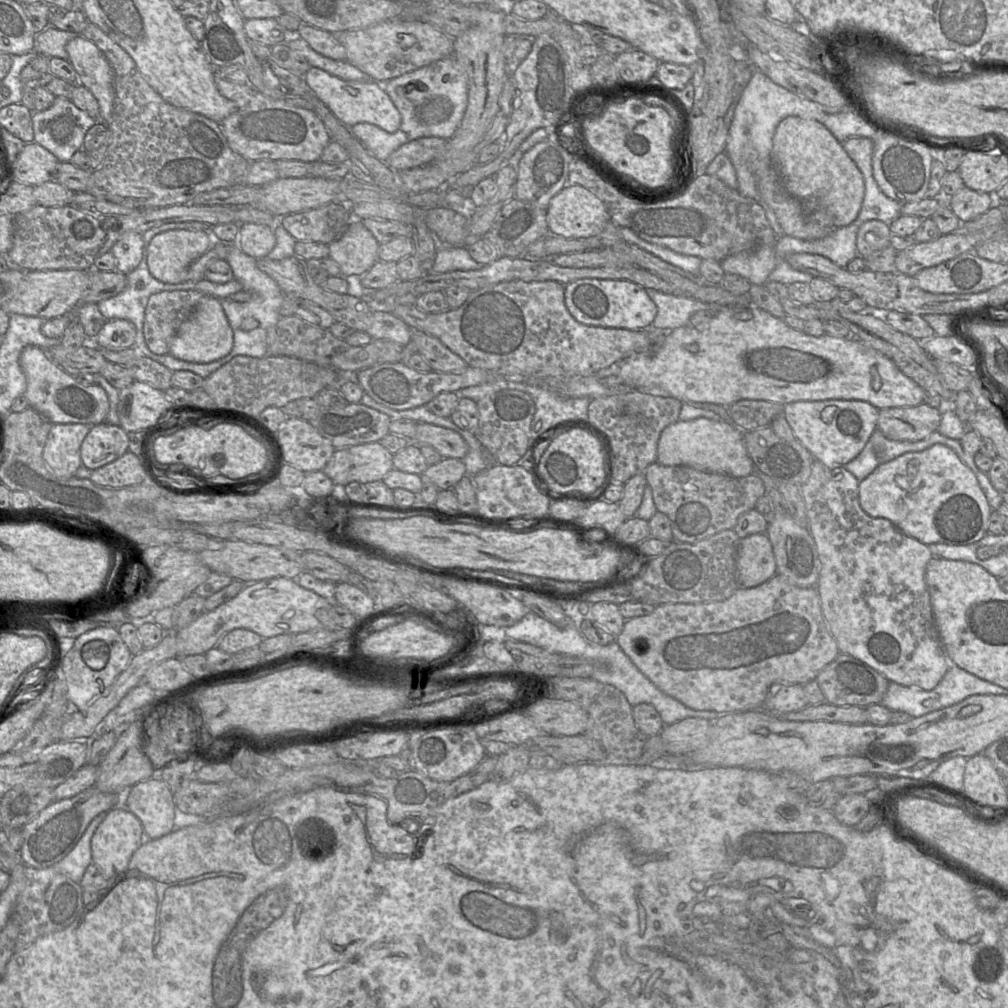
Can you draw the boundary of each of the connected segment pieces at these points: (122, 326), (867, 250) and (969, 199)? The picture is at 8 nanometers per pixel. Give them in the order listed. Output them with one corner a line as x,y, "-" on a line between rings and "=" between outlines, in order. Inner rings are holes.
113,319
104,323
91,342
98,348
123,350
133,346
136,337
134,324
125,319
=
879,220
863,223
857,233
857,253
863,259
890,245
890,226
=
963,187
952,197
945,199
961,224
974,220
994,205
994,194
974,191

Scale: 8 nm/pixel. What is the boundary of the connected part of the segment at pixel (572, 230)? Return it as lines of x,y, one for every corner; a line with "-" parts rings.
566,185
551,199
546,211
549,232
566,239
596,236
610,221
604,203
579,185

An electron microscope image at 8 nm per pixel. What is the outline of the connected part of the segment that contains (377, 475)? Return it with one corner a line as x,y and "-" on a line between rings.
372,442
336,449
322,471
340,490
351,482
382,481
392,469
393,455
380,442

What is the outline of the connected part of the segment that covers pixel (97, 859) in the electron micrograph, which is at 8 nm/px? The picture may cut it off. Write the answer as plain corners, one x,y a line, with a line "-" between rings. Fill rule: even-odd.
116,806
107,812
92,837
92,861
108,880
115,879
126,870
133,853
148,840
152,839
147,837
140,820
125,806

